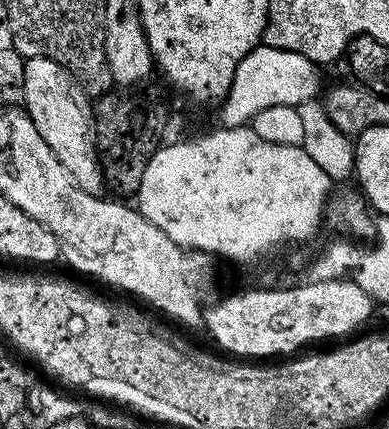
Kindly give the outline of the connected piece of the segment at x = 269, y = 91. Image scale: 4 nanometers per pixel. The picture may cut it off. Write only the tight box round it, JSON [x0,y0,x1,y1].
[220,43,323,127]

